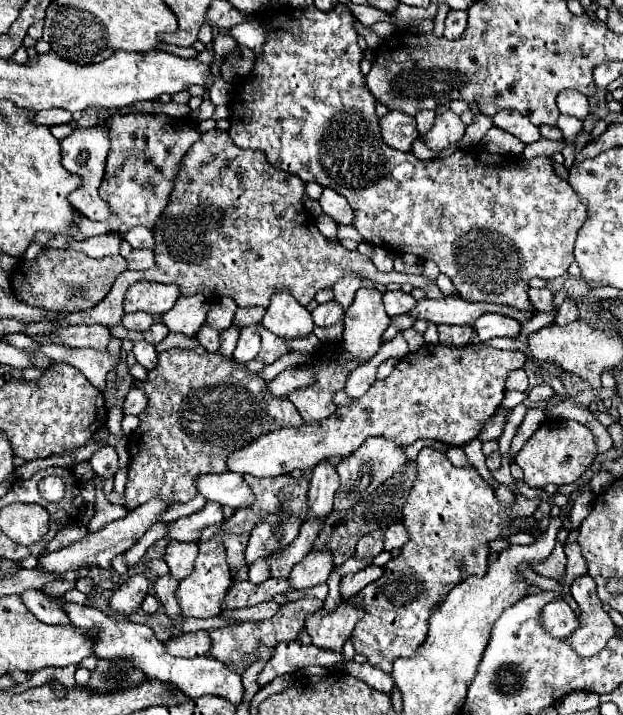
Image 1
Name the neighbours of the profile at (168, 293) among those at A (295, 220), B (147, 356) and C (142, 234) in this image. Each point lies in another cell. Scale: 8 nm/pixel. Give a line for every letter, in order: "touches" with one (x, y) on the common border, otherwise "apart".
A: touches (148, 280)
B: apart
C: apart

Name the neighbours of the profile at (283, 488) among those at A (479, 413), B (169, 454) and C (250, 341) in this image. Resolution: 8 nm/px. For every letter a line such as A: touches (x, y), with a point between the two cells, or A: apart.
A: touches (265, 477)
B: apart
C: apart

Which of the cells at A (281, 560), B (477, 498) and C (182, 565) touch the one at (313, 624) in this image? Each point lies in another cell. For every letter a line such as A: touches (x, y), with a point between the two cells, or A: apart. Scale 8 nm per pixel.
A: apart
B: touches (359, 618)
C: apart

